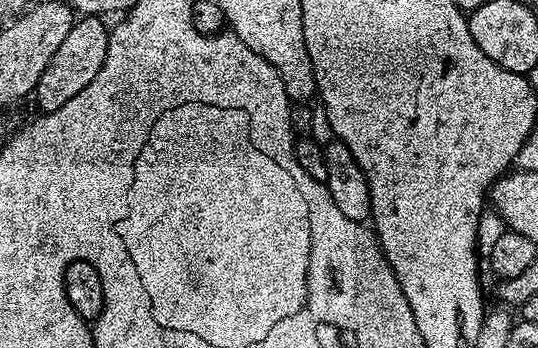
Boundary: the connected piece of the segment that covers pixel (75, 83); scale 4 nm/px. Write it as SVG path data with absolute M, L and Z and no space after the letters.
M78 16L73 22L71 32L63 44L51 55L51 63L47 63L47 71L39 75L39 83L35 90L37 105L41 108L42 114L54 113L63 107L74 95L79 95L95 74L99 67L103 67L103 59L107 59L107 47L109 46L110 26L99 17Z

